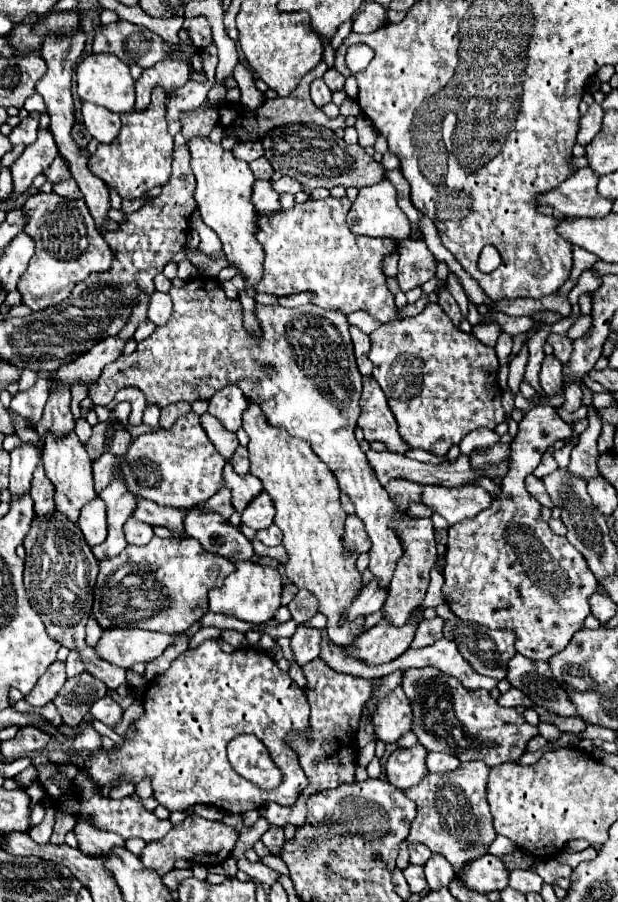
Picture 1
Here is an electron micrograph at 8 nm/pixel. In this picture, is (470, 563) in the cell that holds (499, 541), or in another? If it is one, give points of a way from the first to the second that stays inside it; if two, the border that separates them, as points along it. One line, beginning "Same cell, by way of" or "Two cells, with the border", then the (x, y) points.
Same cell, by way of (485, 563)

